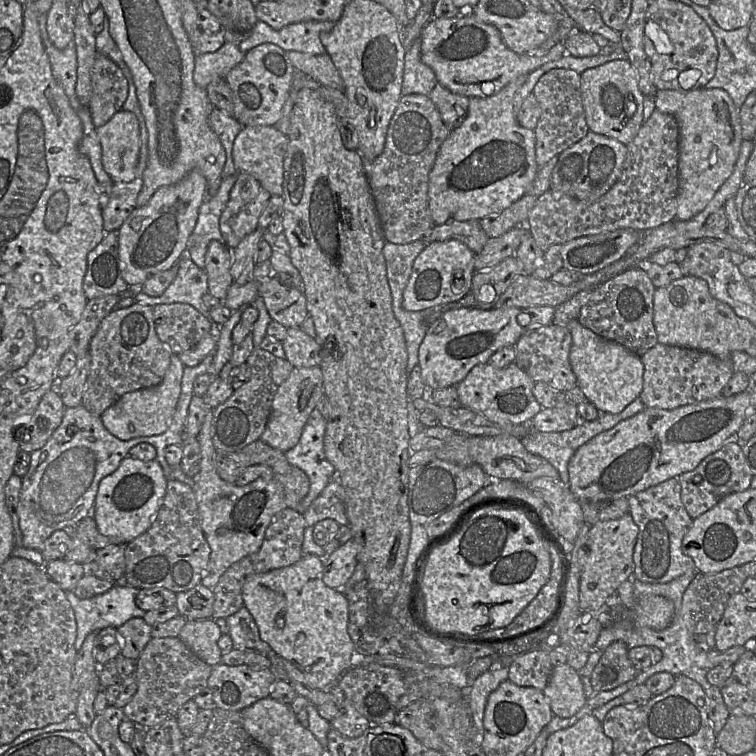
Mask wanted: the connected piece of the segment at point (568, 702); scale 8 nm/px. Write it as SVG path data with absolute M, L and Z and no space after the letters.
M567 663L553 667L543 693L553 716L560 718L574 716L587 701L581 676Z

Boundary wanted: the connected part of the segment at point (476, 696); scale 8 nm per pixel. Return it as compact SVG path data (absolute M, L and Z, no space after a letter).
M508 668L487 670L473 681L471 687L461 689L462 695L467 696L472 713L472 720L481 734L481 745L484 738L484 712L489 695L508 679Z

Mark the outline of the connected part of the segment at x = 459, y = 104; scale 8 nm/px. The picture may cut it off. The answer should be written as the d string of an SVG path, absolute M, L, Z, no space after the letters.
M441 84L435 86L429 97L450 131L462 124L468 114L469 97L453 93Z

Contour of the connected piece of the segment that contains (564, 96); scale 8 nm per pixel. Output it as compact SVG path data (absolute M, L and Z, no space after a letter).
M555 68L545 73L532 92L540 107L536 128L536 162L541 169L552 157L581 140L590 131L581 96L581 74L571 69Z

